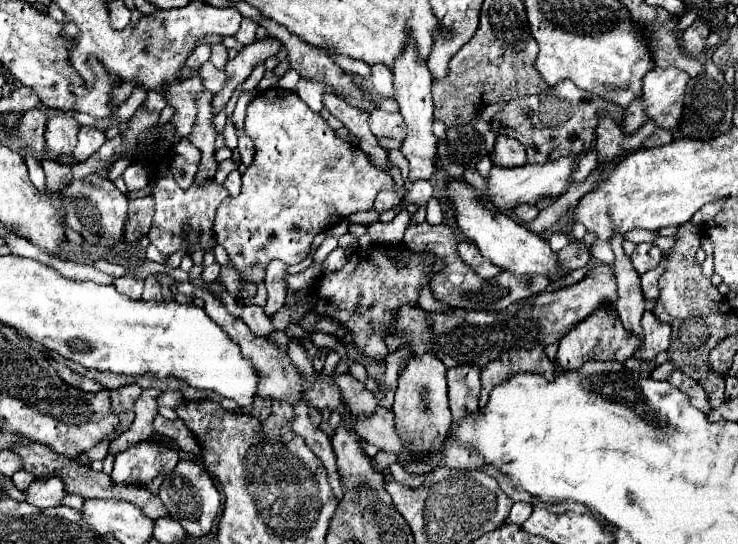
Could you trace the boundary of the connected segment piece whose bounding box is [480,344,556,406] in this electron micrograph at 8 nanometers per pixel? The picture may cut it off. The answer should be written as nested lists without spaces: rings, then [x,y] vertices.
[[[538,344],[532,350],[502,352],[502,356],[486,364],[486,368],[482,370],[480,406],[486,404],[486,398],[496,384],[504,382],[508,376],[516,372],[540,372],[542,376],[546,376],[546,380],[552,380],[556,376],[556,364],[548,360],[544,352],[544,344]]]

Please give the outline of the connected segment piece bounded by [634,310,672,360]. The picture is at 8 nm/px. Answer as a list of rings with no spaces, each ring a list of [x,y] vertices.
[[[650,310],[642,316],[642,328],[644,328],[644,346],[634,352],[634,358],[638,360],[654,360],[656,354],[668,350],[670,346],[670,324],[662,324]]]

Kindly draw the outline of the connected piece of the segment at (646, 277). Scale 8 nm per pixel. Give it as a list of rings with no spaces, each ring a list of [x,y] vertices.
[[[662,264],[646,274],[642,274],[642,292],[646,300],[656,300],[658,298],[658,276],[662,276]]]

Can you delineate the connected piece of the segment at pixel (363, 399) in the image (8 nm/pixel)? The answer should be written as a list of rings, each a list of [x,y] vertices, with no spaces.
[[[334,372],[332,378],[342,388],[344,402],[352,408],[352,412],[356,416],[368,416],[368,412],[374,412],[378,402],[374,398],[374,394],[368,392],[362,382],[358,382],[352,374],[336,374]]]

